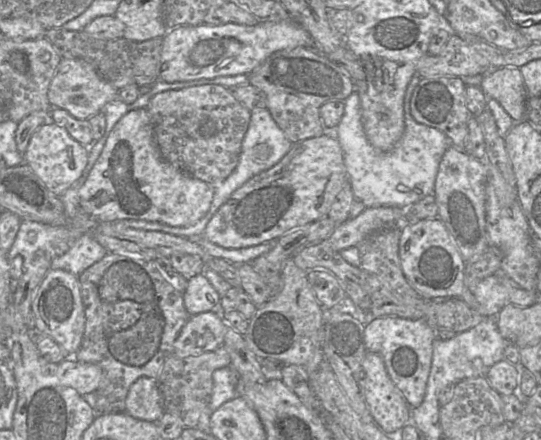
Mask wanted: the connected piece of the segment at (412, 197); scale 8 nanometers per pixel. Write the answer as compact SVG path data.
M353 91L344 100L344 114L332 131L338 139L344 156L347 180L353 194L365 207L392 205L407 207L427 195L434 195L435 179L441 158L452 146L440 130L416 122L404 113L404 131L397 144L387 152L372 146L364 131L358 92Z

